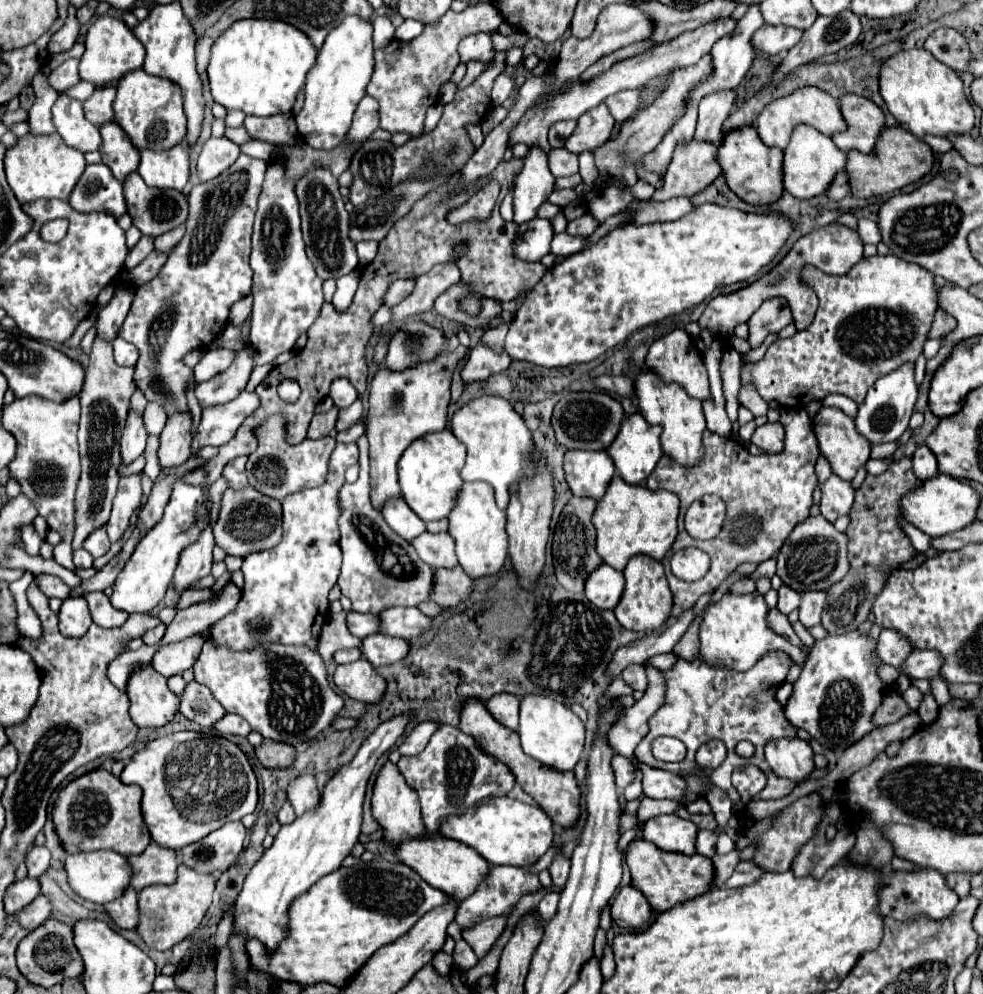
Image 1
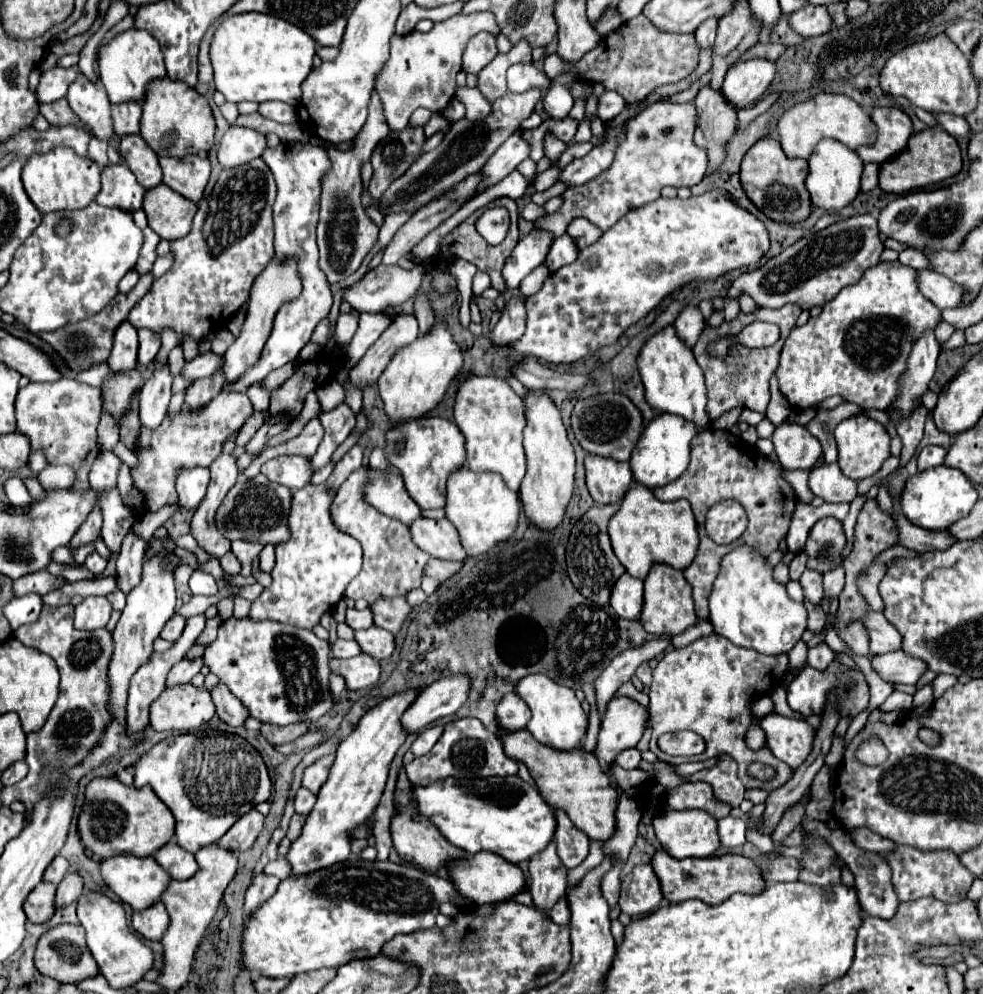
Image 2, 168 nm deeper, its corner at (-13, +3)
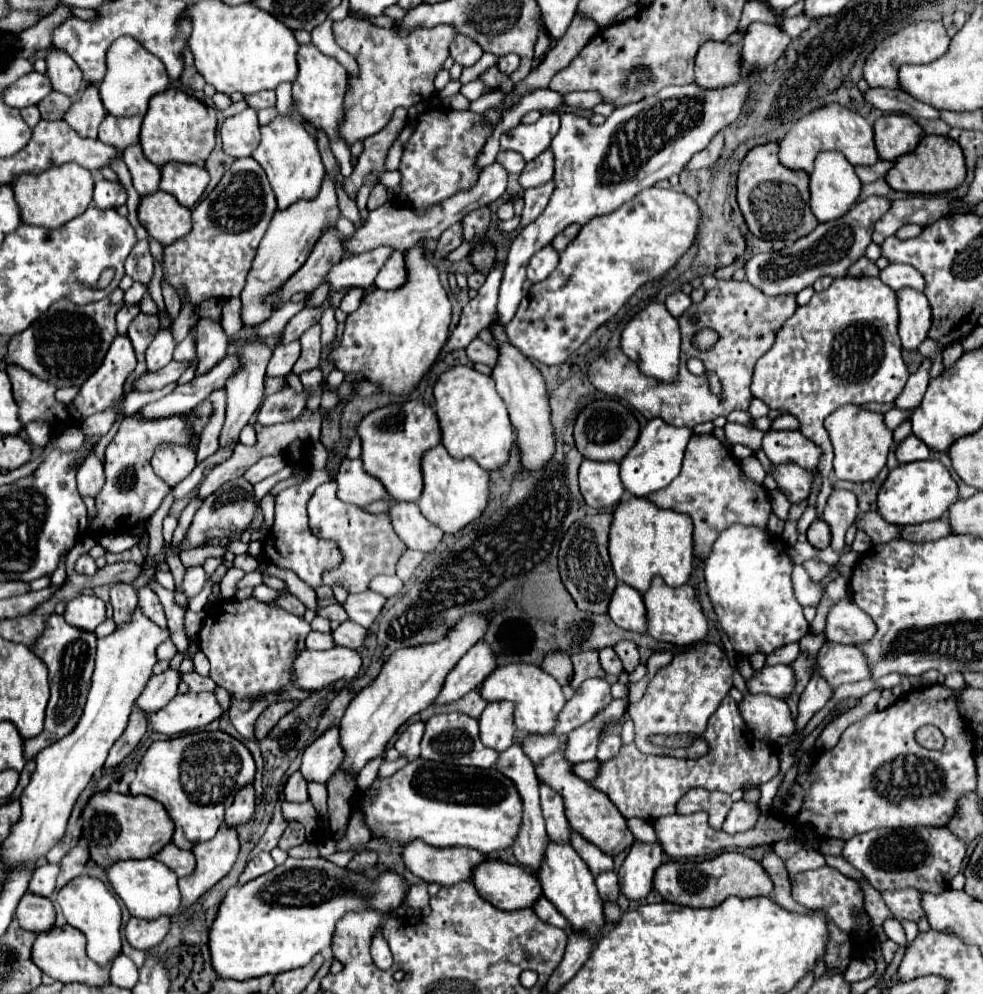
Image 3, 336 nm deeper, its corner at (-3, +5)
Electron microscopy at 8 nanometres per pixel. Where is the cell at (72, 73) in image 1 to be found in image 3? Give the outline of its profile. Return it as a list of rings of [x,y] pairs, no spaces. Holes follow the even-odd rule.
[[[31,71],[29,75],[23,75],[17,79],[13,85],[5,87],[3,99],[9,107],[27,107],[27,105],[37,105],[45,95],[51,91],[51,83],[47,75],[41,75],[37,71]]]

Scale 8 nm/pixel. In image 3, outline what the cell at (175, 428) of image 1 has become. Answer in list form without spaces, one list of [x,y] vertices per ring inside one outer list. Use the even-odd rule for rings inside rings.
[[[201,317],[197,321],[195,329],[197,329],[195,343],[197,343],[197,355],[199,355],[197,375],[203,375],[209,369],[213,369],[227,355],[229,339],[227,339],[221,323],[217,323],[209,317]]]

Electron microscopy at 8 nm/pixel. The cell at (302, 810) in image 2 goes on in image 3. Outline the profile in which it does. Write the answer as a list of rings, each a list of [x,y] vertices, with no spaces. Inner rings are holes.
[[[295,771],[287,783],[285,783],[285,789],[283,789],[283,795],[287,801],[295,801],[295,803],[303,803],[309,799],[309,793],[307,793],[307,781],[303,779],[301,771]]]

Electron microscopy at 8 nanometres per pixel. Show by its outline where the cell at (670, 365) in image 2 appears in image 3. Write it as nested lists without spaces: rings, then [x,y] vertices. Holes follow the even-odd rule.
[[[663,303],[647,305],[643,311],[633,315],[629,319],[629,323],[621,331],[621,349],[623,349],[623,353],[631,361],[635,361],[645,375],[667,381],[667,383],[677,379],[679,343],[681,343],[679,323],[677,323],[677,319],[673,315],[669,315],[669,311],[665,309]]]

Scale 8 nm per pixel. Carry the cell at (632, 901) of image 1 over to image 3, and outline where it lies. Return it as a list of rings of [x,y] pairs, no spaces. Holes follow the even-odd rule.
[[[635,841],[619,871],[619,885],[631,901],[643,899],[653,887],[653,875],[663,863],[663,847],[659,841]]]

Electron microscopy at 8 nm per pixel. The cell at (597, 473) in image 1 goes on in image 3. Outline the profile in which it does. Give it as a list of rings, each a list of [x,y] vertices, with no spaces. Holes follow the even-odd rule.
[[[585,459],[579,469],[579,487],[585,503],[593,509],[617,505],[625,491],[619,479],[619,463],[599,463]]]

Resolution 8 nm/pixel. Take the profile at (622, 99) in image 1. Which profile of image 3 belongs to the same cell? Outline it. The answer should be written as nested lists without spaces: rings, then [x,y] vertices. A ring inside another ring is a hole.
[[[587,91],[587,93],[565,93],[563,95],[563,103],[569,107],[579,107],[579,109],[591,109],[597,103],[601,103],[601,95],[595,91]]]

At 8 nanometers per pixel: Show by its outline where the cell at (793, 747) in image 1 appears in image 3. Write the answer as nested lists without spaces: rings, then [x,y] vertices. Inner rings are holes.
[[[745,695],[739,703],[741,717],[757,739],[775,745],[779,737],[795,731],[795,721],[783,699],[773,695]]]

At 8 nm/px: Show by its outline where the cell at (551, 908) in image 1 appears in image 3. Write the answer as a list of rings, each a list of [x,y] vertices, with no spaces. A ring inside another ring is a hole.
[[[545,897],[543,899],[539,899],[539,903],[535,905],[535,909],[533,909],[545,923],[551,923],[551,925],[555,925],[555,927],[561,927],[563,931],[567,931],[569,933],[569,923],[565,923],[565,919],[561,919],[561,913],[553,907],[553,903],[549,903]]]

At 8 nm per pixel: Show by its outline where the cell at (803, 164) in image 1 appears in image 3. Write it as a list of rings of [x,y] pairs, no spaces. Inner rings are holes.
[[[823,151],[815,159],[815,169],[811,173],[809,189],[811,189],[811,211],[821,223],[825,223],[825,221],[843,217],[853,207],[853,203],[857,203],[859,193],[861,193],[861,181],[855,175],[853,165],[849,165],[841,153]]]

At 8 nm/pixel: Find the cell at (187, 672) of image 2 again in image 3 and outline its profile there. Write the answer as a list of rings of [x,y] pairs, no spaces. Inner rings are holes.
[[[165,669],[161,675],[153,675],[149,681],[149,687],[145,687],[135,707],[149,717],[153,711],[159,711],[175,697],[179,681],[181,681],[179,671],[175,669]]]

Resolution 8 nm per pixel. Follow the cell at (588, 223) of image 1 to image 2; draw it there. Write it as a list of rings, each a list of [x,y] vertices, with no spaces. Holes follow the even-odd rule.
[[[577,217],[575,221],[571,221],[567,233],[575,239],[575,243],[577,243],[579,249],[585,249],[585,247],[593,245],[593,243],[599,241],[599,237],[603,235],[591,221],[587,221],[587,219],[583,219],[583,217]]]

